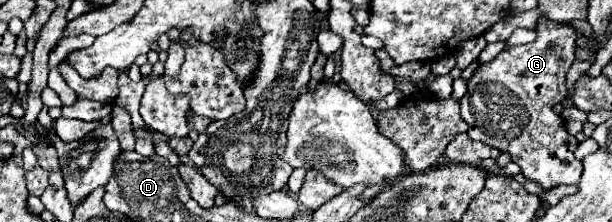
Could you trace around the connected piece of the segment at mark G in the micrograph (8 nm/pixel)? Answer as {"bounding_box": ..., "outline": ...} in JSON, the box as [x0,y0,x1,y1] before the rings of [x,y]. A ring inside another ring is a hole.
{"bounding_box":[461,18,583,190],"outline":[[[541,18],[537,24],[537,40],[525,46],[509,46],[491,62],[481,64],[469,78],[467,94],[461,98],[461,116],[469,124],[469,138],[507,152],[513,162],[519,162],[521,174],[527,180],[539,184],[543,190],[551,190],[561,184],[577,184],[583,174],[583,164],[573,154],[579,142],[565,130],[565,120],[553,112],[553,106],[569,94],[565,86],[565,74],[575,60],[575,40],[577,32],[573,28],[553,22],[547,24],[547,20]]]}

